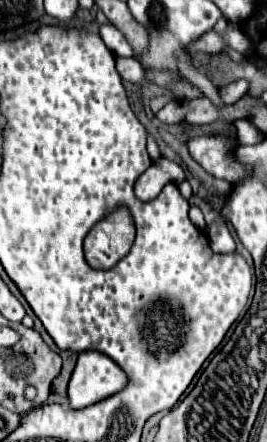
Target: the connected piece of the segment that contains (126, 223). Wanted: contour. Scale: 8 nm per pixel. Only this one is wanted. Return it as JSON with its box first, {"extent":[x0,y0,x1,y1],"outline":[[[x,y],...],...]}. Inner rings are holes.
{"extent":[85,209,135,269],"outline":[[[117,209],[85,237],[85,259],[95,269],[111,269],[127,255],[133,239],[135,225],[129,217],[129,209]]]}

